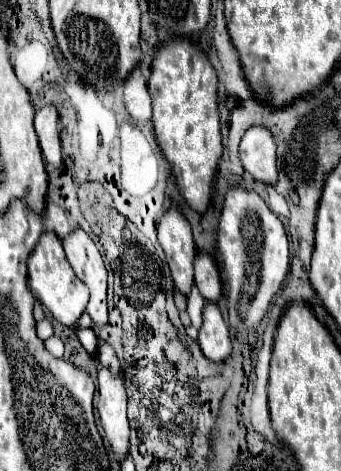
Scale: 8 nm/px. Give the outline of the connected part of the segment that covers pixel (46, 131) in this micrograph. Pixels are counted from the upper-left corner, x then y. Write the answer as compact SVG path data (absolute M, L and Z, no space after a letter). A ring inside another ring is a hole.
M48 104L36 112L34 118L34 128L40 140L42 156L48 164L54 168L62 166L62 138L60 138L60 128L58 128L58 110L54 104Z

